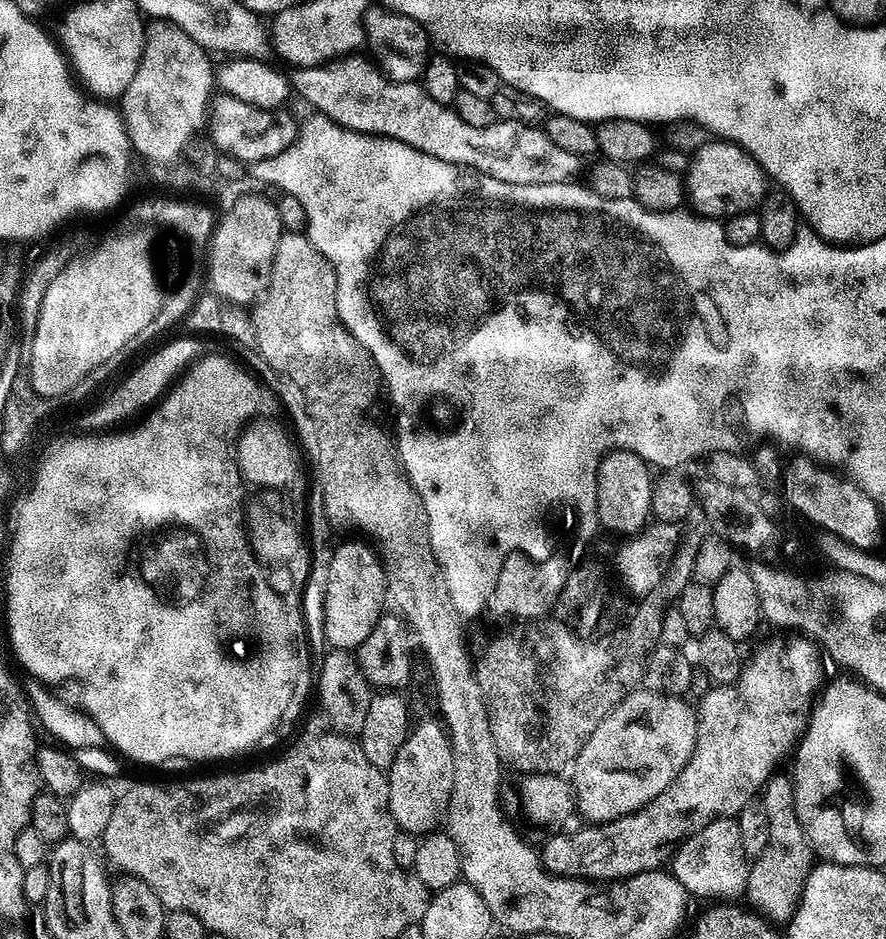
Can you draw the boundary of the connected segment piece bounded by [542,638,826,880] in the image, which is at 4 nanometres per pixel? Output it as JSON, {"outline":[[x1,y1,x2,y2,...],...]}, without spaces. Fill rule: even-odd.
{"outline":[[796,638,800,640,792,640,789,642,789,644,783,644,782,641,776,640,773,642,773,644,764,644,761,646,760,649,757,650,756,653,752,656,752,661,745,663,743,667,740,669,740,674,738,679,733,683,731,686,714,686,711,688,708,693,702,697,699,697,698,700,698,718,697,718,697,742,694,746,693,750,693,756,690,757,689,762,687,766,681,771,680,774,676,778,674,778,673,782,671,782,668,789,663,790,662,794,658,794,656,798,654,798,648,805,642,806,640,809,638,809,634,813,630,813,628,816,624,817,618,817,617,820,612,820,608,823,593,823,591,826,583,826,584,828,580,828,577,830,577,832,568,832,565,831,563,834,552,834,547,837,548,840,544,844,544,848,542,847,542,859,544,861,545,868,548,869,549,872,558,875,558,876,582,876,585,880,620,880,624,876,633,876,634,874,638,874,639,872,650,872,656,869,659,869,661,867,660,860,667,861,670,856,670,850,675,849,676,845,680,843,680,841,685,840,688,836,694,835,698,830,702,830,705,826,707,826,710,822,714,822,715,820,719,820,721,818,736,818,741,810,746,807,750,801,763,789,764,785,768,783,768,781,772,778,773,774,777,771,776,768,780,764,780,759,783,758,783,756,791,757,793,755,794,749,797,744,800,742,800,737,804,735,804,729,808,726,808,714,812,710,812,706,814,701,817,699,818,696,818,689,825,683,826,675,824,676,824,668,822,665,820,665,820,656,822,660,822,652,819,647,811,639,808,638]]}

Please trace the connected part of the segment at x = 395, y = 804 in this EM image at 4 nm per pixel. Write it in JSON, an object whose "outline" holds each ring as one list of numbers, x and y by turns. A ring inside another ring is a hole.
{"outline":[[439,719,436,720,424,720,421,724,413,723,394,762,386,770,390,790,390,814,394,818,397,829,401,832,427,834,433,831,439,825,436,824,439,820,441,823,448,806,448,799,452,793,452,775,454,774,452,743,448,741,447,727]]}

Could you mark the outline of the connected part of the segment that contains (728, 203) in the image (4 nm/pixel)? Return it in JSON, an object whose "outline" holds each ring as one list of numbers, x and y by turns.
{"outline":[[719,138,709,139,707,144,691,153,688,170,682,179,691,211,704,218,727,218,757,211,770,191,768,176,750,153]]}

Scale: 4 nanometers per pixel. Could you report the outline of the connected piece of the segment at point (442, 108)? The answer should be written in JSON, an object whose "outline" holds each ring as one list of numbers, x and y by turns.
{"outline":[[353,54,328,61,318,67,295,69,290,76,293,89,302,96,317,113,328,116,336,124,352,132,386,136,392,140,406,142,431,157,444,162,472,168,476,172,496,178,500,182,515,185,563,184,575,179,582,164,581,157,563,150,549,138,541,127,534,124,518,123,516,120,497,120,490,126,469,126,458,118,455,109,438,103,426,94,419,81,389,81,379,67,367,57]]}

